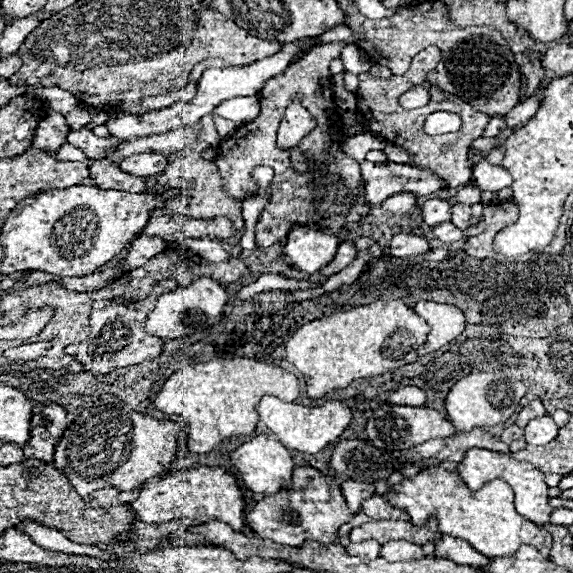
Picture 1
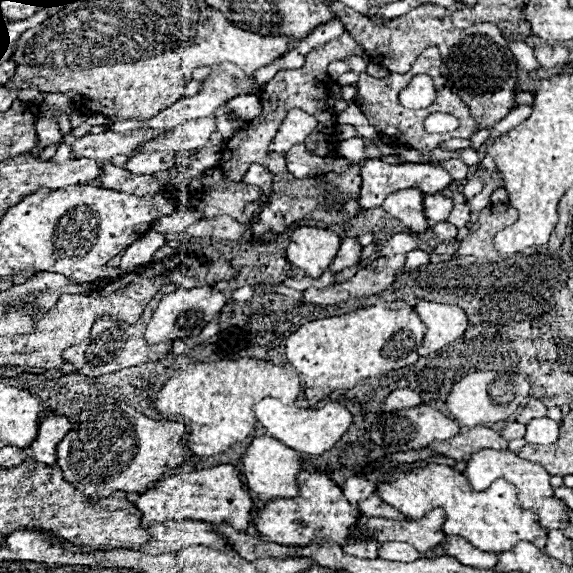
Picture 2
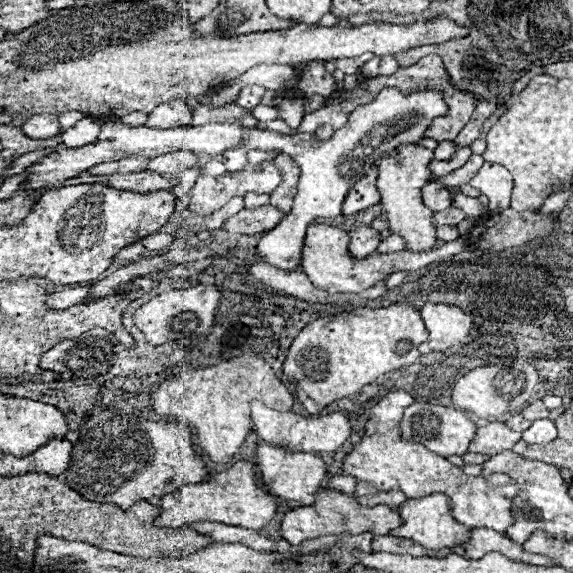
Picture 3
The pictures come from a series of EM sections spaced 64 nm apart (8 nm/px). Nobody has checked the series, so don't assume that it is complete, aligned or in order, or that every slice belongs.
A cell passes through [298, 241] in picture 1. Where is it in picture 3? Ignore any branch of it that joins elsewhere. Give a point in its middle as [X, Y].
[327, 261]

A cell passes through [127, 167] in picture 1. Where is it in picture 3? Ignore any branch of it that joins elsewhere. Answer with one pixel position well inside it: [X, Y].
[178, 161]

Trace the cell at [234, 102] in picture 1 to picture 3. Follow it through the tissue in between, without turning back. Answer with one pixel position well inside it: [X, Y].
[265, 114]

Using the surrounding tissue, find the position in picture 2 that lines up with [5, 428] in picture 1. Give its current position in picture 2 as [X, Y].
[5, 428]

